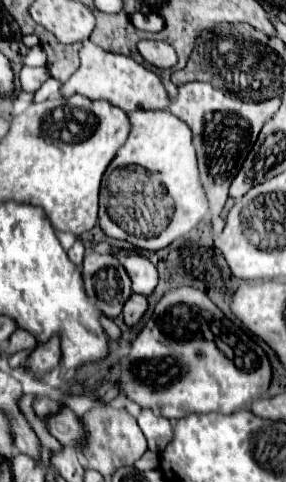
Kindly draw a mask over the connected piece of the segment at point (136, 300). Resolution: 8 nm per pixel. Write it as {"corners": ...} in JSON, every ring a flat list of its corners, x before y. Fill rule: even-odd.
{"corners":[[132,295,130,297,130,301,126,303,126,307,124,307,124,323,128,325,128,327,132,327,132,325,136,325,140,319,142,319,142,315,146,313,146,309,148,309,148,301,146,301,146,297,144,295]]}

